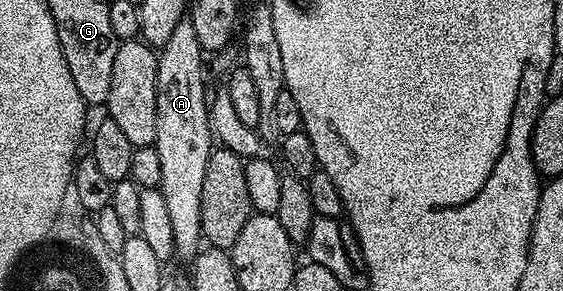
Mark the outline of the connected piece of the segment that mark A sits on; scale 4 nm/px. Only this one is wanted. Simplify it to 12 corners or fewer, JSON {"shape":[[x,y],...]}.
{"shape":[[188,17],[157,56],[157,188],[175,256],[204,243],[212,132]]}

